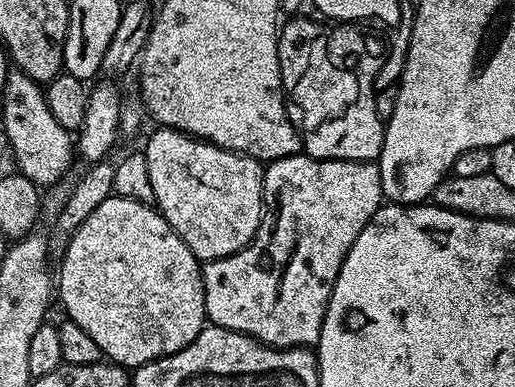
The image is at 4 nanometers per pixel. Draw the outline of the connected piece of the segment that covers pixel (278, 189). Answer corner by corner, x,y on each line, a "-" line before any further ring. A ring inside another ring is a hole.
300,152
272,162
264,169
263,200
263,222
252,242
233,256
202,263
207,322
247,334
267,346
314,347
321,336
321,324
325,320
329,296
341,272
343,258
352,247
353,241
360,235
361,229
371,222
371,218
383,204
379,165
372,161
333,161
313,158
-
323,166
331,166
331,186
323,190
323,194
331,198
331,218
319,218
319,214
311,214
311,210
307,210
307,202
311,202
311,198
319,194
319,190
311,190
311,178
319,178
319,170
323,170
-
327,222
331,222
331,246
323,246
323,234
319,234
319,230
323,230
-
291,234
295,234
295,238
303,234
303,250
299,250
299,254
307,254
307,262
315,258
319,266
291,266

